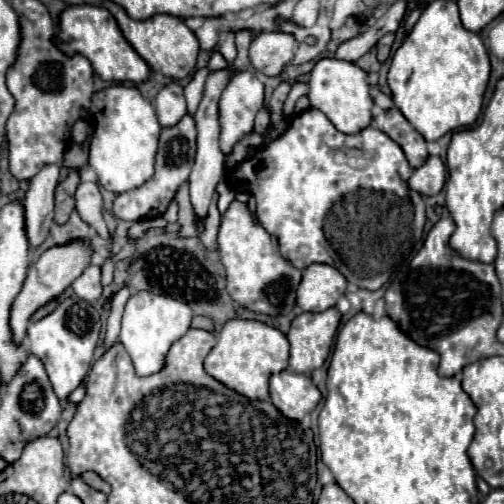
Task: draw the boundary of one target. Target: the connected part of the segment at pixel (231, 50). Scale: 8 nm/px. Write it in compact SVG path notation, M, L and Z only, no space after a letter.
M228 35L228 37L222 41L222 45L218 47L218 51L224 55L224 59L226 59L228 63L232 63L232 61L236 59L236 45L234 45L234 35Z

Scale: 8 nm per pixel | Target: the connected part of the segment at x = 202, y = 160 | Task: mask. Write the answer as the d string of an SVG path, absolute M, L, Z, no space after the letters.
M222 69L222 71L214 71L208 75L206 85L204 85L204 95L202 101L198 105L198 111L194 115L196 121L196 129L198 129L198 153L196 153L196 163L192 167L190 173L190 201L194 207L194 215L196 215L196 229L204 231L204 219L208 217L208 207L212 201L212 195L216 191L216 185L220 183L220 179L224 177L224 155L218 147L218 137L220 137L220 123L218 123L218 99L224 91L224 87L228 85L232 77L230 69Z

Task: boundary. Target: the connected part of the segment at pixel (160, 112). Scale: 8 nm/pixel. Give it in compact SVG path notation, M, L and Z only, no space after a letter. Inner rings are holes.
M170 83L156 95L156 115L162 127L174 127L186 115L186 101L180 85Z

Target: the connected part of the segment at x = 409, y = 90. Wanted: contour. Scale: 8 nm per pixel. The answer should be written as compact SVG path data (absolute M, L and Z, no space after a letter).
M456 1L428 3L412 33L394 53L388 71L394 105L426 141L436 141L448 131L472 125L482 111L488 79L486 47L476 33L462 27Z

